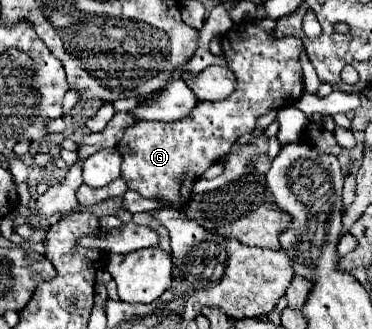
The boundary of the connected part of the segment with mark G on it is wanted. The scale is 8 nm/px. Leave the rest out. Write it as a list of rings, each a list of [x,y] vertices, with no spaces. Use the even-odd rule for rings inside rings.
[[[243,19],[235,23],[221,41],[221,51],[235,75],[235,91],[223,99],[223,101],[197,101],[193,111],[173,123],[159,123],[159,121],[137,121],[133,123],[123,139],[119,141],[117,149],[123,157],[123,171],[121,175],[127,181],[127,187],[131,191],[141,193],[143,197],[163,197],[167,199],[167,207],[185,207],[193,189],[193,183],[203,175],[207,167],[217,163],[221,157],[225,157],[233,145],[233,141],[243,135],[251,133],[257,125],[257,119],[265,115],[267,111],[295,105],[297,99],[303,95],[303,73],[301,73],[301,61],[299,61],[299,51],[301,51],[303,41],[299,37],[285,37],[285,39],[275,39],[261,27],[255,27],[253,21]]]

